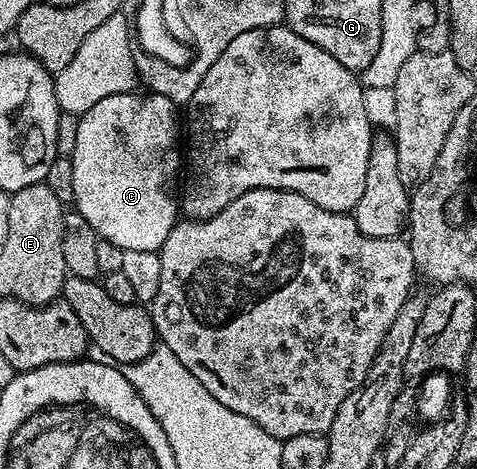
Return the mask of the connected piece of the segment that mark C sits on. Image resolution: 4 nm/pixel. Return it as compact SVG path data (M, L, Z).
M149 91L108 95L108 99L100 99L100 103L96 103L96 107L92 107L88 112L79 116L76 127L76 147L69 155L72 163L72 191L74 192L72 205L77 213L84 215L84 219L88 219L88 223L98 232L101 240L116 243L116 247L128 251L152 251L156 253L161 250L164 239L168 239L172 227L180 220L180 197L176 190L180 185L180 170L184 165L184 153L183 150L182 153L178 150L178 129L180 133L179 106L174 105L172 99L164 99L164 95L156 95Z

